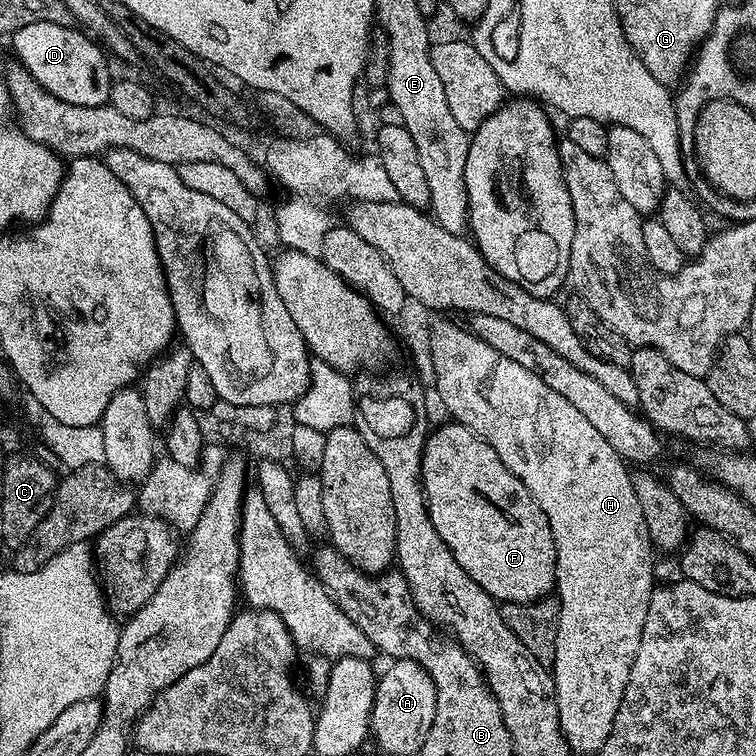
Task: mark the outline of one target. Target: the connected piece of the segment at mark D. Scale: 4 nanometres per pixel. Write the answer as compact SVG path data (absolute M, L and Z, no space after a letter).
M34 22L34 26L22 26L22 30L11 33L10 40L16 51L15 59L50 94L54 94L54 98L91 108L108 103L114 83L114 75L108 69L109 57L87 31L66 24Z

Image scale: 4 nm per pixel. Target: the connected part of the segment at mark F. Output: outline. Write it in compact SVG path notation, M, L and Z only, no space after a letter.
M455 422L447 423L442 425L437 432L436 429L429 431L428 440L424 443L424 453L420 459L420 482L424 485L428 517L434 530L450 550L454 562L458 562L458 566L462 566L462 570L466 570L466 574L470 574L470 578L474 578L474 582L478 582L478 586L482 586L482 590L486 590L486 594L490 594L497 602L525 604L544 599L556 586L556 543L552 541L550 522L546 518L546 514L542 514L542 506L538 506L538 502L534 502L530 490L526 490L526 486L522 486L520 479L504 465L502 458L498 458L498 454L494 454L494 446L487 444L482 437L475 436L466 426Z

